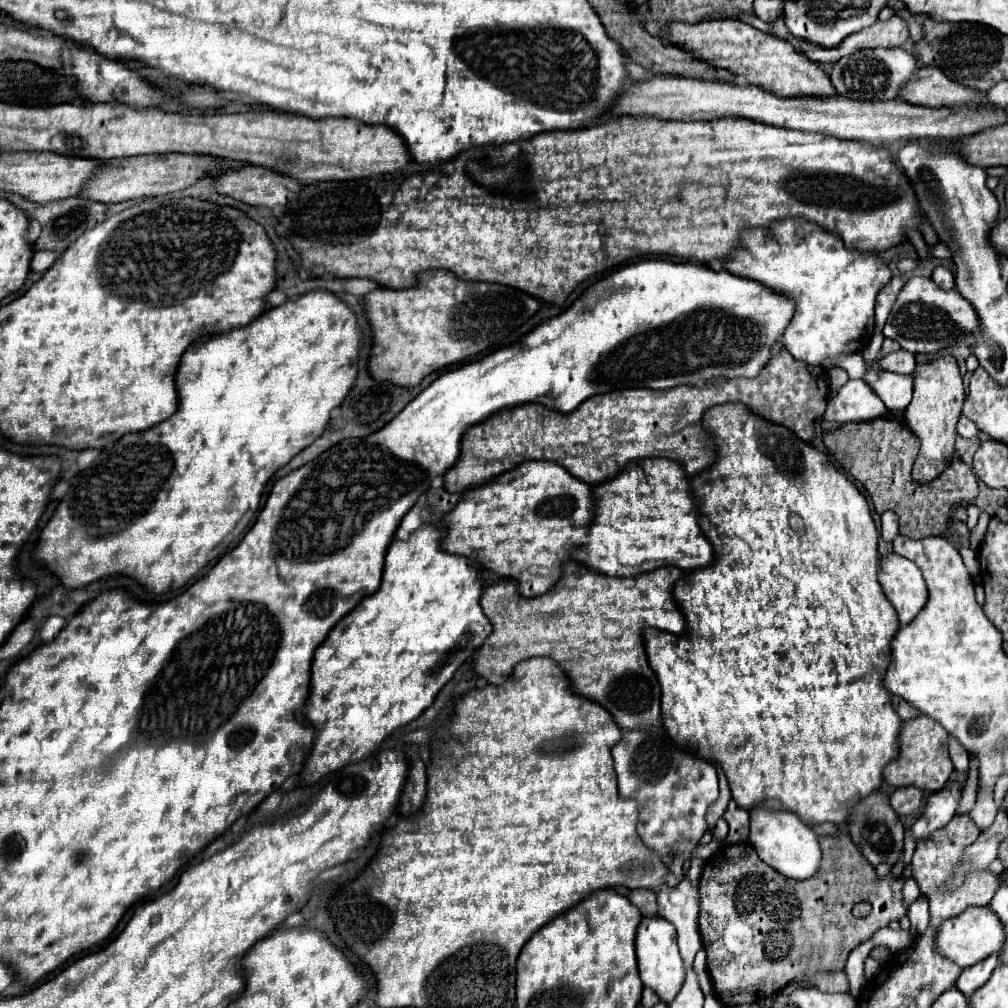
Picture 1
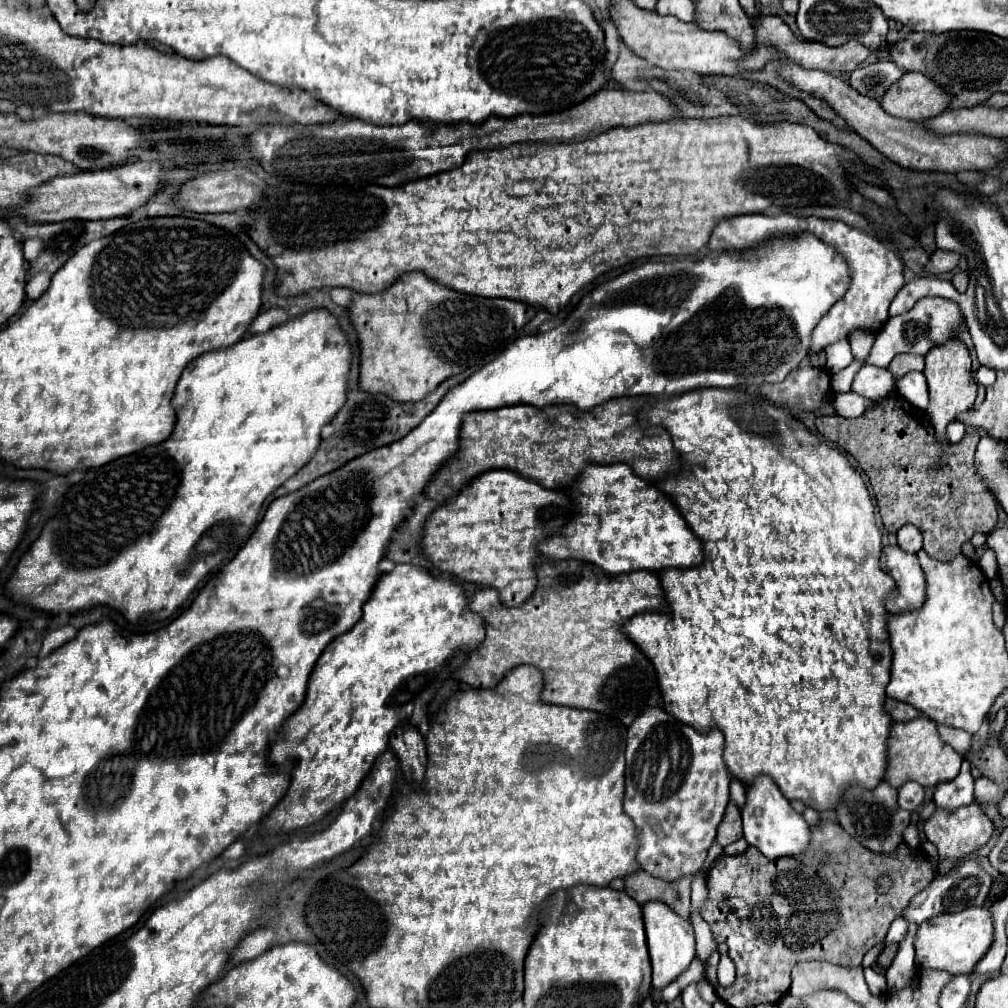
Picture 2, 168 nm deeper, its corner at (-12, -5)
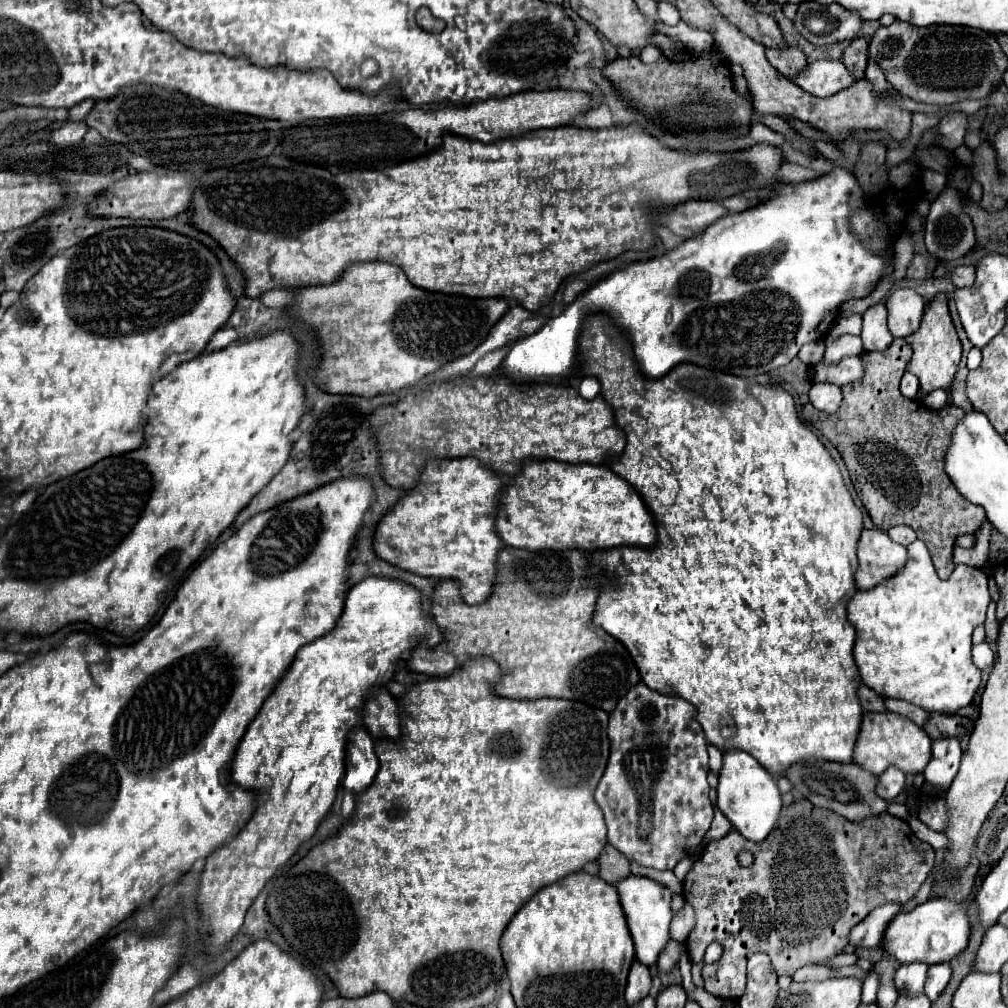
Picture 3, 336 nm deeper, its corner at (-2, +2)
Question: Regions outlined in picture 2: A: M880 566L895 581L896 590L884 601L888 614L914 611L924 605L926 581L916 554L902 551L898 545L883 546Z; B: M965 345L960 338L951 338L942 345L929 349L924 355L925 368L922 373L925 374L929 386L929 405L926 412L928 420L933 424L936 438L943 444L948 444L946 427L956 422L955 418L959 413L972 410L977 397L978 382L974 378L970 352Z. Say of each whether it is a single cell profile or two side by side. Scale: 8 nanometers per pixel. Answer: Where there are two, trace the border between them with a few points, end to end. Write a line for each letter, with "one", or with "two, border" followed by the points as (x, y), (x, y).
A: one
B: one

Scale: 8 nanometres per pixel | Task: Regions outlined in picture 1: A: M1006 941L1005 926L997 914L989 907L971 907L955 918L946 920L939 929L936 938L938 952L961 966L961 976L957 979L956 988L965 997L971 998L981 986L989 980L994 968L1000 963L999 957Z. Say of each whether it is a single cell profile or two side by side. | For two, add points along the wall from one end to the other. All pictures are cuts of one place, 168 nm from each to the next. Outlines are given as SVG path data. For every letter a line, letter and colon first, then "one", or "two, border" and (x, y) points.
A: two, border (998, 957), (994, 954), (990, 955), (974, 965), (969, 965), (962, 969)

